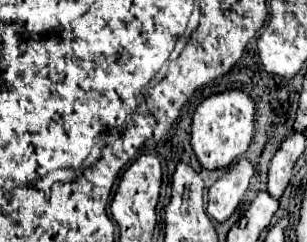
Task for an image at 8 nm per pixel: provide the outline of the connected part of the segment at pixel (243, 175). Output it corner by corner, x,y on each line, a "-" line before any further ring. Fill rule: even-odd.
241,159
235,165
231,165
209,189
207,213
219,223
229,219
241,205
251,177
253,177
253,165
247,159

